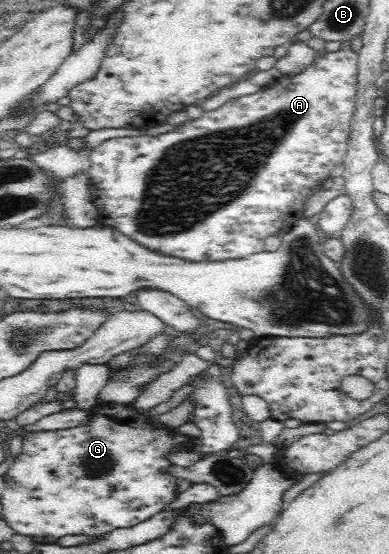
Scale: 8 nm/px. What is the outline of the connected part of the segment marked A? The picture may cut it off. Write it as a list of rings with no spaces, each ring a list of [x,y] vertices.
[[[350,41],[342,43],[341,49],[336,52],[323,51],[318,53],[314,62],[296,75],[277,78],[259,92],[240,96],[228,103],[216,108],[216,110],[204,111],[204,114],[196,120],[182,123],[172,132],[162,134],[125,136],[107,138],[90,149],[88,162],[90,168],[89,177],[90,191],[94,203],[98,209],[98,226],[115,228],[145,250],[157,252],[164,256],[171,256],[187,262],[220,262],[222,260],[239,259],[252,253],[266,250],[264,247],[268,236],[278,235],[293,226],[294,221],[303,215],[303,203],[311,193],[324,184],[328,184],[329,176],[337,165],[341,165],[346,154],[348,133],[350,132],[350,119],[355,109],[356,94],[356,57],[357,53],[352,49]]]

